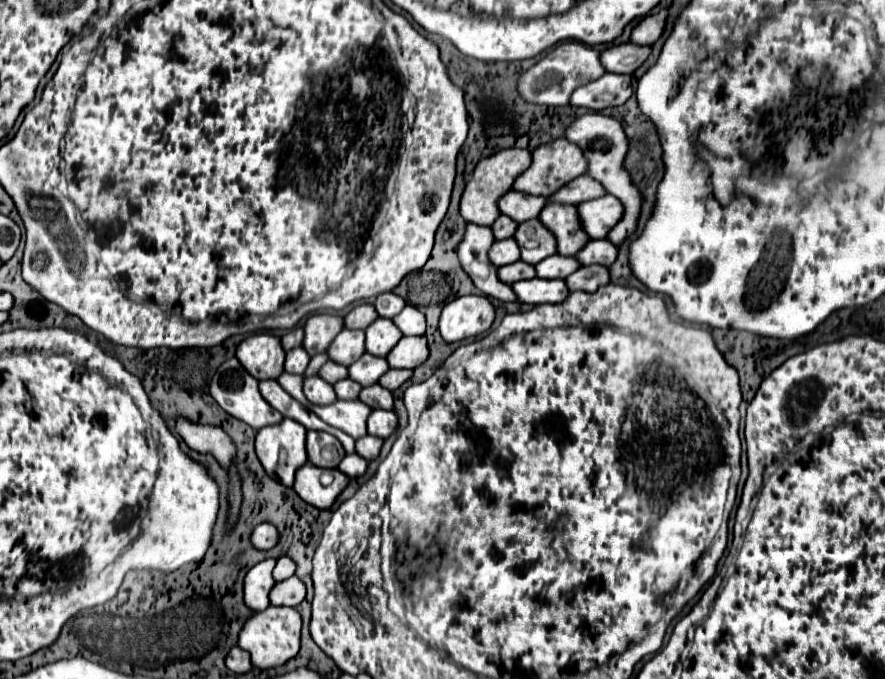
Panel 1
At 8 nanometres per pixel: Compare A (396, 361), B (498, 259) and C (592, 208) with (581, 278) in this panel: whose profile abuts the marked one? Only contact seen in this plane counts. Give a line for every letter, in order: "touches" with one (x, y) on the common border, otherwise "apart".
A: apart
B: apart
C: apart

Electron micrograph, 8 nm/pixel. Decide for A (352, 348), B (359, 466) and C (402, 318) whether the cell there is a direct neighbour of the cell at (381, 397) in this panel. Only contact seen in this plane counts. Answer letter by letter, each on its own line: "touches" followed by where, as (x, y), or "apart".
A: apart
B: apart
C: apart

